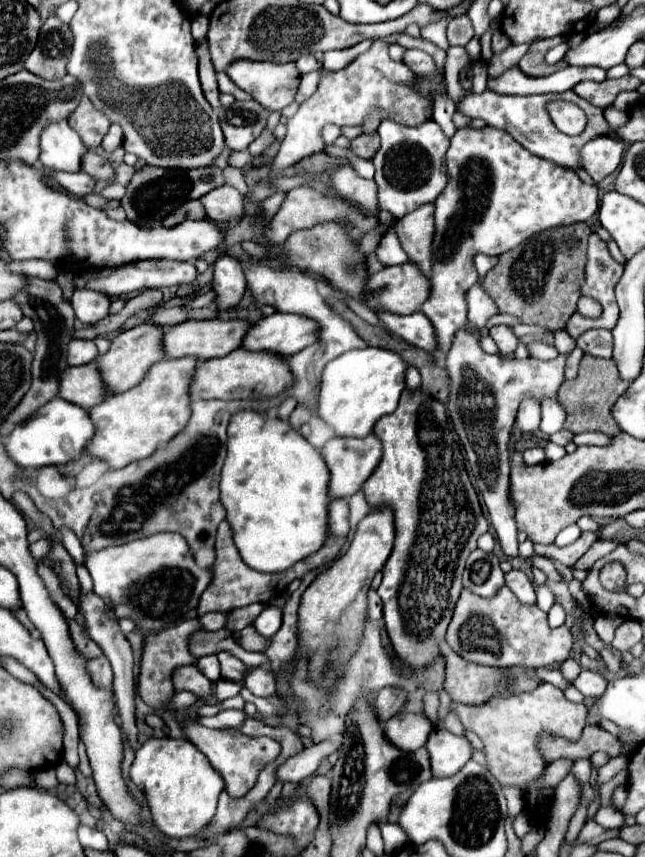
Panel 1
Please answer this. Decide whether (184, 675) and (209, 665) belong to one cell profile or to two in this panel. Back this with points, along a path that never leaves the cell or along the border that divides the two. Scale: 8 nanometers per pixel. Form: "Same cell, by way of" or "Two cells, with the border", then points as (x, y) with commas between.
Two cells, with the border (196, 665), (197, 668), (199, 668), (199, 670), (209, 680), (211, 680), (213, 684)

